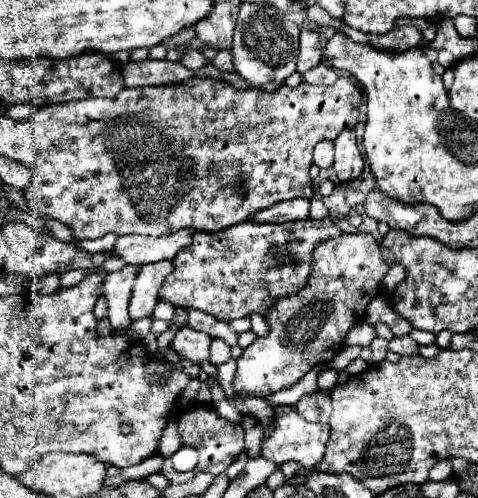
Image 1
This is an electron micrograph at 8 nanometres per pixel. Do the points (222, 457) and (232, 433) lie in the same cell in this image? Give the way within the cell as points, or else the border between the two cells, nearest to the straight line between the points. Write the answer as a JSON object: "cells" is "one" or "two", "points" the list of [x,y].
{"cells":"one","points":[[229,446]]}

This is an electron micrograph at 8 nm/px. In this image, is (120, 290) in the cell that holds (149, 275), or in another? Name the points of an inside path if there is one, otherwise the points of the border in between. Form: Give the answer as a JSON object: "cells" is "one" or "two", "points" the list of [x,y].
{"cells":"two","points":[[131,322],[128,314],[128,306],[131,298],[132,288],[134,287],[136,280],[138,279],[139,267]]}

